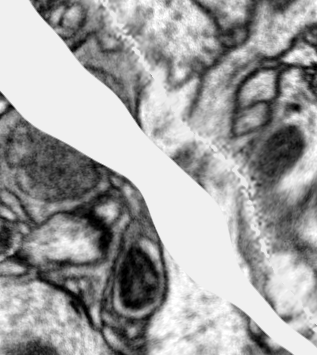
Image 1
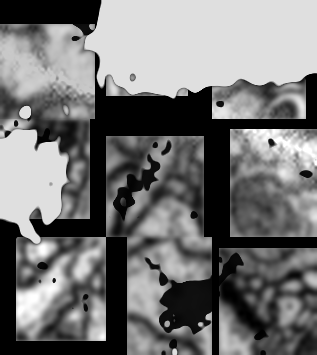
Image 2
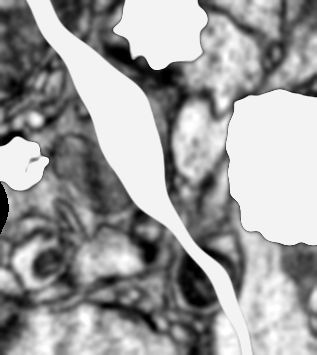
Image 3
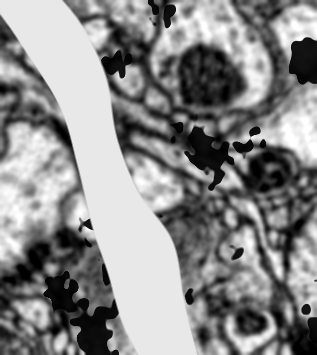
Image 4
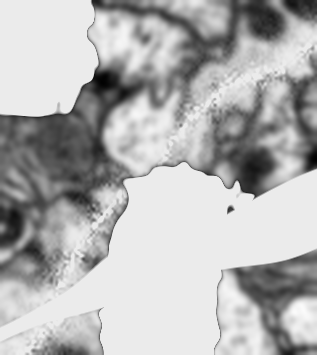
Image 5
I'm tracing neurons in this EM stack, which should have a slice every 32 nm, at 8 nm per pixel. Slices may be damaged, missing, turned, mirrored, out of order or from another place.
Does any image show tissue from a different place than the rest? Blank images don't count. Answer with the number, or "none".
none

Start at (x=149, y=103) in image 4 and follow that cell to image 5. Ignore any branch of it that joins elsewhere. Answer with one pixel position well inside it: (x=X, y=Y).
(x=234, y=127)

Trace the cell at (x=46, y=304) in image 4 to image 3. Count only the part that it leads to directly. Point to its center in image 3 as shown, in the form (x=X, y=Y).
(x=53, y=89)

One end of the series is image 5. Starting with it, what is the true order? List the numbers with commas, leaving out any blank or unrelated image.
5, 1, 3, 2, 4

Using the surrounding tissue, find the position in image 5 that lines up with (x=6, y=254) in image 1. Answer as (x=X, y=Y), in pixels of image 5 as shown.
(x=16, y=248)

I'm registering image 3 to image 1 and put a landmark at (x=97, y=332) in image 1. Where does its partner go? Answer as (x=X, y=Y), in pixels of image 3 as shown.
(x=163, y=333)

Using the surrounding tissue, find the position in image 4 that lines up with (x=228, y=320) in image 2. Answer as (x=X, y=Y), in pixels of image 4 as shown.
(x=11, y=259)

